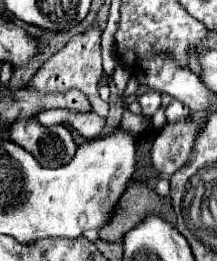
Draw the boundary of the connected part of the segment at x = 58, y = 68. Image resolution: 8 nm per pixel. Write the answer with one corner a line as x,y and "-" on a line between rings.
95,27
93,31
79,33
79,35
71,37
71,41
61,51
57,51
51,59
47,59
41,65
41,69
31,77
31,81
23,89
31,91
31,93
67,93
71,89
79,89
79,91
89,95
95,113
101,115
101,117
107,117
109,105
103,103
99,99
99,93
97,93
97,81
99,81
101,75
103,75
103,67
101,67
101,29

